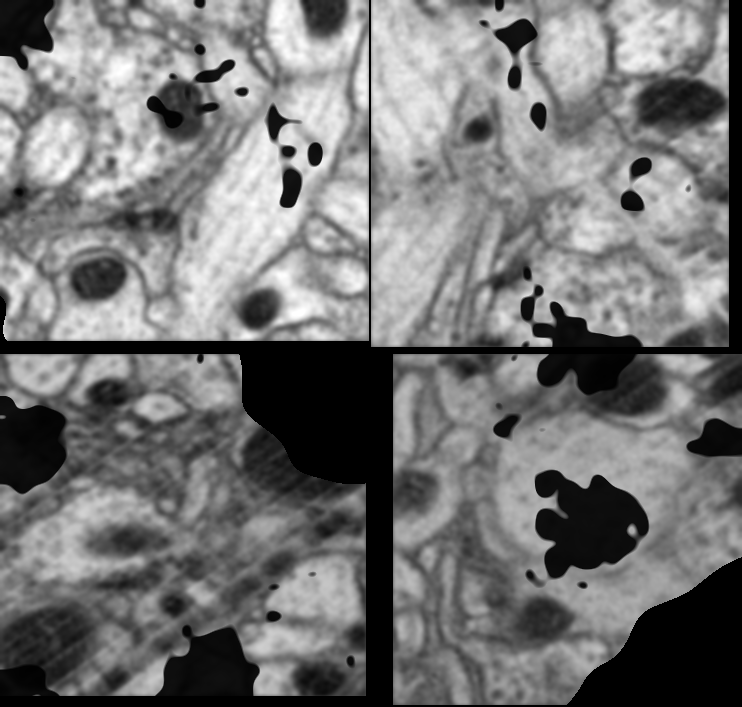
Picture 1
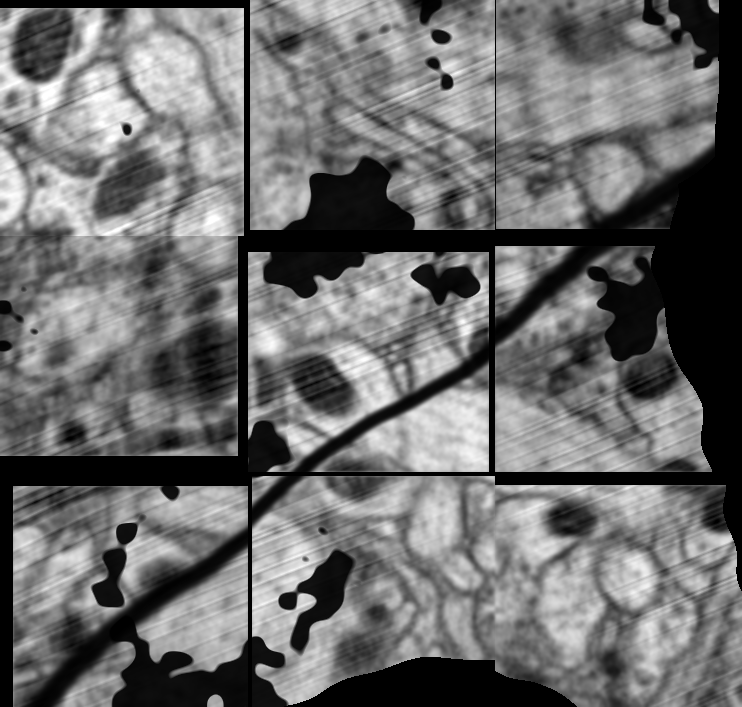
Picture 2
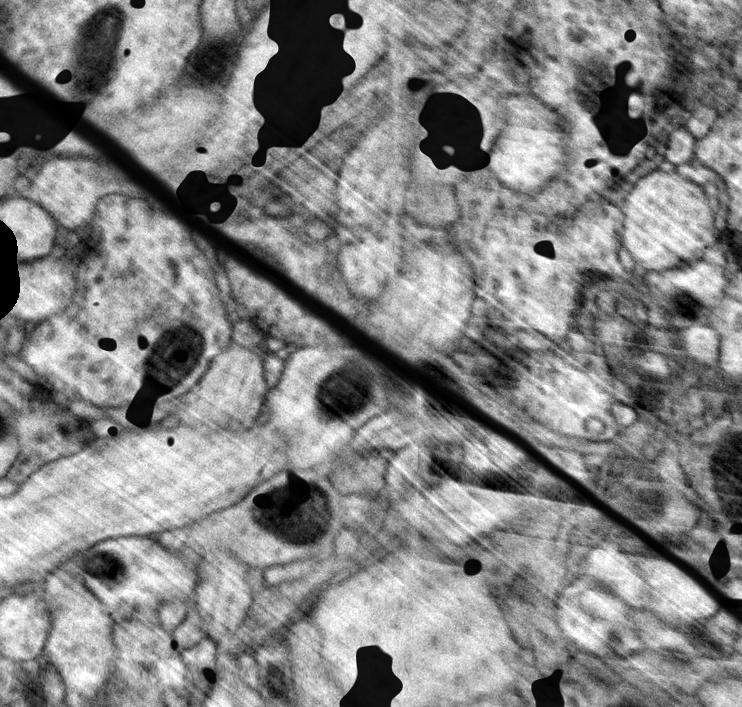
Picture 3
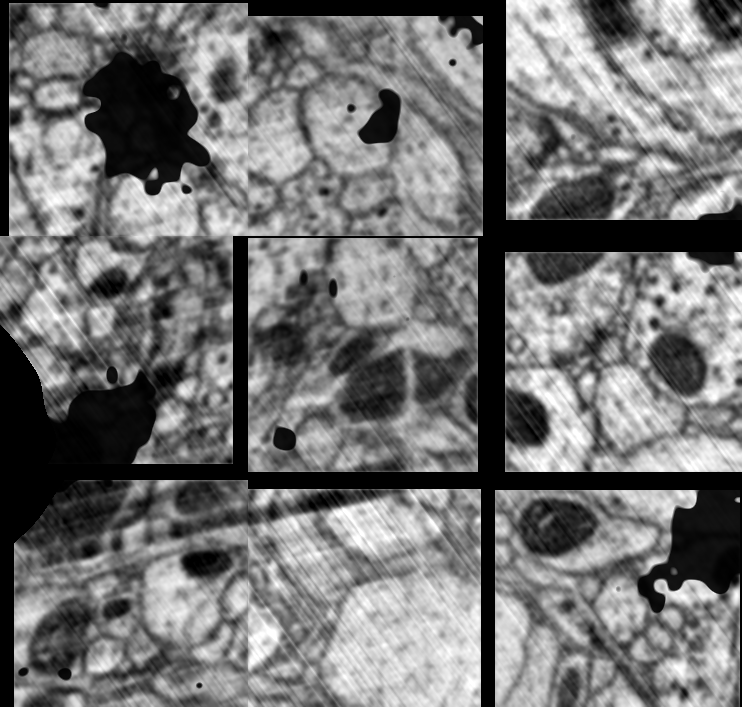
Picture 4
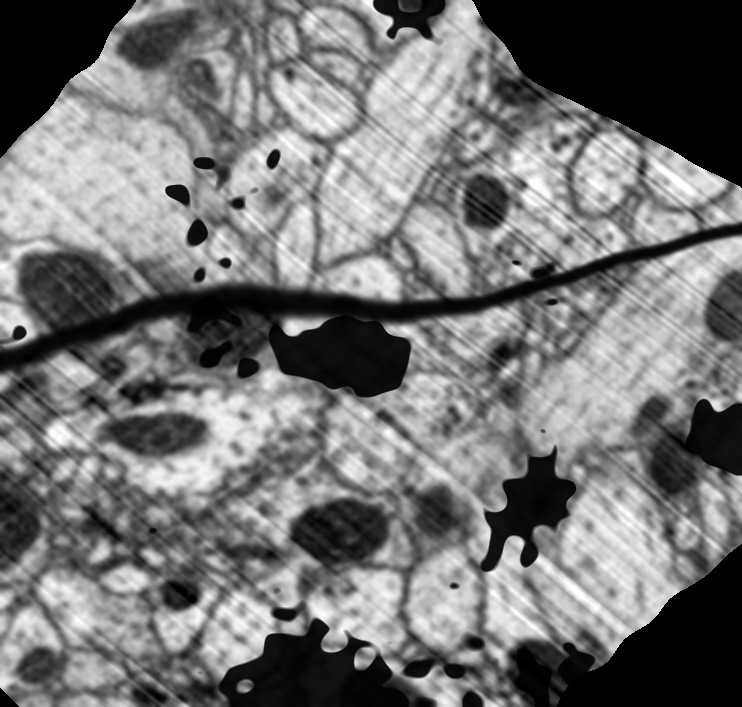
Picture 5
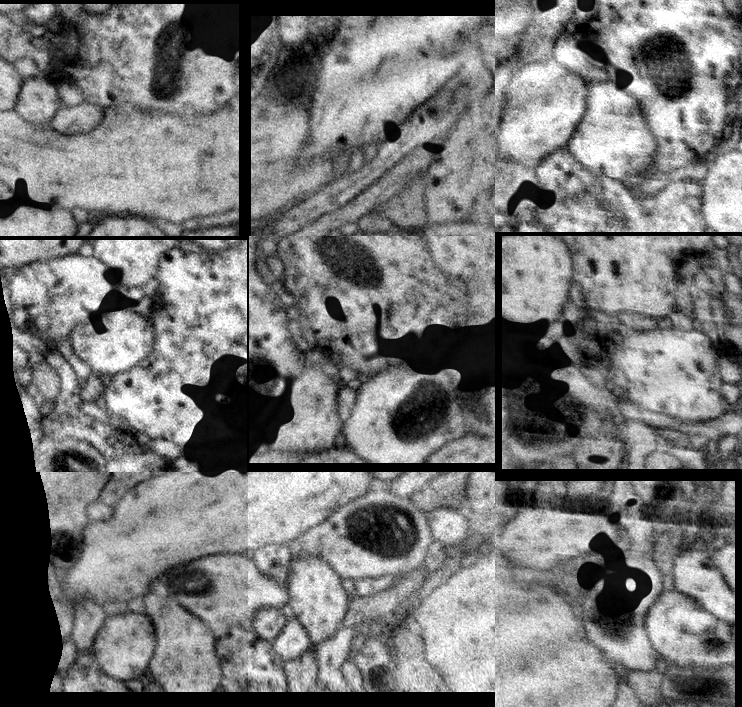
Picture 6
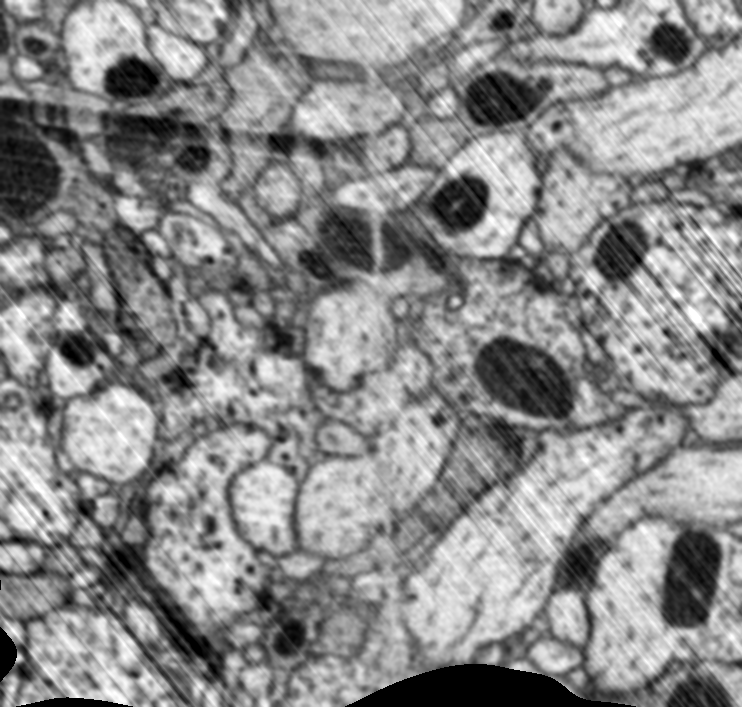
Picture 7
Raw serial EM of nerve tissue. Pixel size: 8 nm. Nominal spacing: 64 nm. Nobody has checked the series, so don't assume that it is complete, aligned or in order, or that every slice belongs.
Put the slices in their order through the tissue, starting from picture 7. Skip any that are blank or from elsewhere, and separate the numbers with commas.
7, 4, 3, 6, 2, 1, 5

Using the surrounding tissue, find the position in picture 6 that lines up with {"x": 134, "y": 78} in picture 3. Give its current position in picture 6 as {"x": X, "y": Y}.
{"x": 206, "y": 87}

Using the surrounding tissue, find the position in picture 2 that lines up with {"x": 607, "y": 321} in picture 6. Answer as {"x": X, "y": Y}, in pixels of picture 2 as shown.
{"x": 132, "y": 274}

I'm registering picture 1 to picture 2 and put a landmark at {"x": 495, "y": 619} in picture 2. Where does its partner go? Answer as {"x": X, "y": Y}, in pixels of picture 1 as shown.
{"x": 411, "y": 688}

